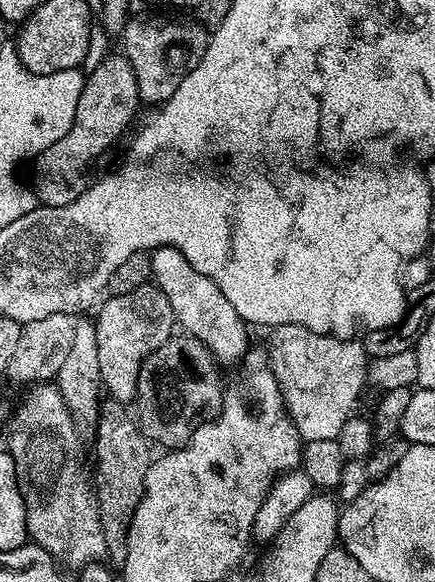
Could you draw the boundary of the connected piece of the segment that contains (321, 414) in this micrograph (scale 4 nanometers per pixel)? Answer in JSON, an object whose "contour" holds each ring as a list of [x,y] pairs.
{"contour":[[[293,326],[283,327],[281,332],[283,340],[272,339],[266,354],[297,432],[303,441],[337,439],[368,380],[370,360],[365,345],[354,338],[315,336]]]}

